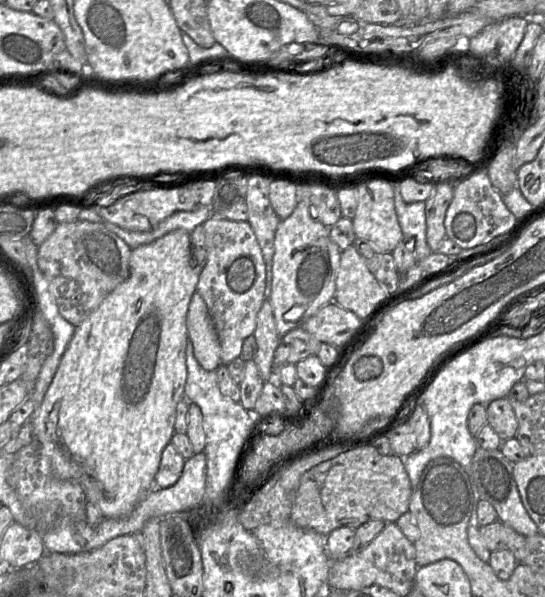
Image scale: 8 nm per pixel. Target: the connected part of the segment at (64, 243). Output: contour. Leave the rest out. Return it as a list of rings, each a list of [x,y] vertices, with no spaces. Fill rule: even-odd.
[[[59,223],[38,247],[38,266],[62,317],[78,326],[93,313],[128,278],[131,251],[125,241],[100,223]]]

